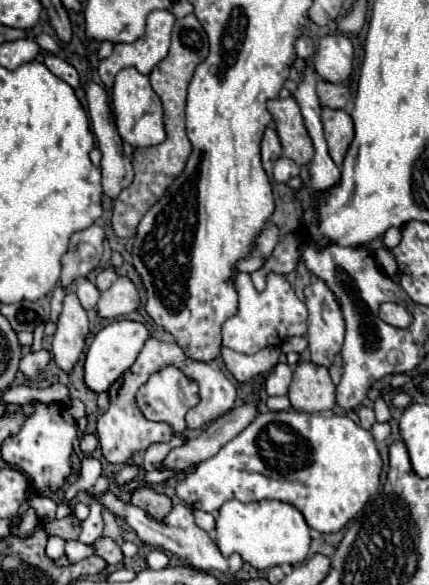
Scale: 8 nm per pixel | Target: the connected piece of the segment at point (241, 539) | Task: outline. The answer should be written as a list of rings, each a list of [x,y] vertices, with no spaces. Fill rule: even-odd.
[[[231,499],[223,503],[217,515],[215,525],[217,537],[215,543],[219,551],[229,557],[233,553],[239,553],[243,561],[253,565],[255,569],[269,569],[275,565],[295,565],[301,563],[309,553],[309,527],[303,519],[303,515],[285,501],[253,501],[253,503],[241,503],[237,499]]]

